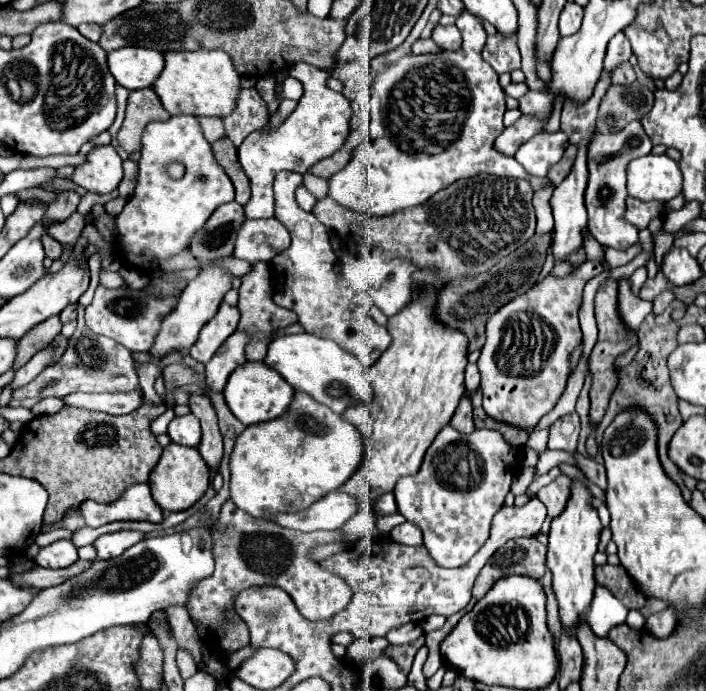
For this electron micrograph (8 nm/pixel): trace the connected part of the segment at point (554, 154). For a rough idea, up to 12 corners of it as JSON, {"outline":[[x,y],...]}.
{"outline":[[538,133],[516,161],[530,173],[546,177],[562,159],[568,137]]}

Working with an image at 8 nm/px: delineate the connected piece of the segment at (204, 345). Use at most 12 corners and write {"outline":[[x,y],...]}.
{"outline":[[222,301],[204,325],[192,359],[208,363],[236,331],[238,307]]}

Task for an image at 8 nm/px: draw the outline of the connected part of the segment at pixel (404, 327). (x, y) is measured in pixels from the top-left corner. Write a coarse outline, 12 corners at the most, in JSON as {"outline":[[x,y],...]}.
{"outline":[[442,287],[386,323],[364,441],[338,491],[370,509],[420,469],[466,391],[468,339],[432,317]]}

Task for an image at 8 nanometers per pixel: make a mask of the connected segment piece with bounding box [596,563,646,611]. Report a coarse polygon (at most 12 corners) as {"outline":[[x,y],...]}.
{"outline":[[598,565],[596,583],[612,591],[628,609],[646,599],[620,565]]}

